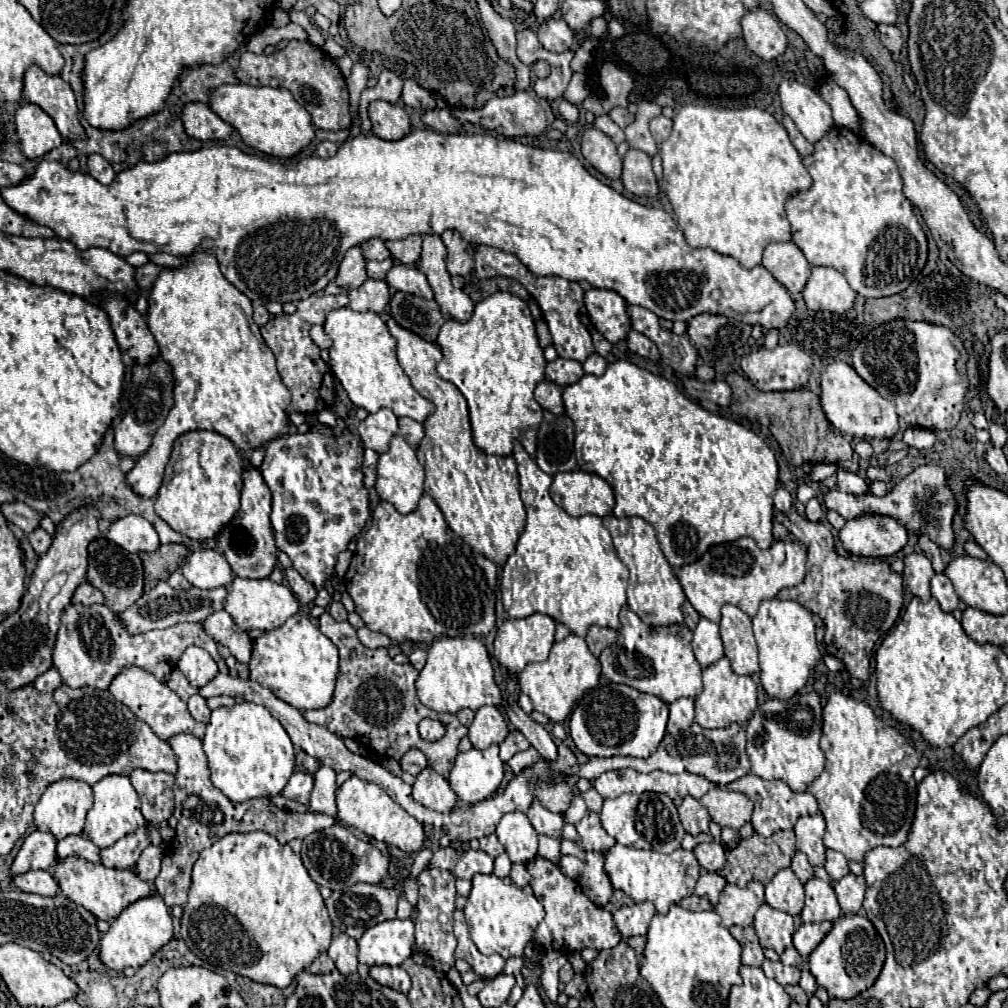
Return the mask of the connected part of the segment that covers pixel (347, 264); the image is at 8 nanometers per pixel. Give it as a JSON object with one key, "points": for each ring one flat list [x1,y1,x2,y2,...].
{"points":[[356,245,356,247,348,249,348,255,340,263,336,283,346,289,354,289,354,287,360,287,366,281,366,277,368,277,366,259,362,255,362,249]]}

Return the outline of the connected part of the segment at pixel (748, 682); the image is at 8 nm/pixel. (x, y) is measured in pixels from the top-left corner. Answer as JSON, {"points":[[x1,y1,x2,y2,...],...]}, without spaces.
{"points":[[726,657,706,667,702,671,702,681,704,681,704,691,696,697,696,723,704,729,718,729,718,727,728,727,730,723,744,723,758,705,756,683,752,681,752,677,736,675,730,669]]}

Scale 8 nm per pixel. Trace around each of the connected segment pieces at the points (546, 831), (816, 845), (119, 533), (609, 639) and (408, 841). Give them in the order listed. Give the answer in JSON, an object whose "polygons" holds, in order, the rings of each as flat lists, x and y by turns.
{"polygons":[[[538,799,532,801,526,817,530,819,532,827,542,833,542,835,552,835,552,837,560,837,560,829,562,829,562,815,556,815,552,811,548,811]],[[806,815,800,817,794,825,794,833,796,833,796,849,806,853,810,865,824,865,826,857,824,857,824,843,822,843,822,835,824,835,824,817,818,815]],[[126,515,108,527,106,539,120,545,128,553,156,551,160,547,158,533,140,515]],[[592,625,584,637,588,649,592,651,592,655,600,655,600,651,608,645,612,645,616,641,616,635,618,631,616,629,610,629,610,627,600,627,600,625]],[[352,775,346,783,342,783,342,787,336,793,336,803,338,803,338,817,356,827,358,831,376,837,378,841,390,843,406,853,416,853,424,847,426,843,426,833,422,823,418,823,414,817,410,817,398,803,394,803,390,799,390,795,378,787,376,783,368,783,364,779,356,779,356,775]]]}

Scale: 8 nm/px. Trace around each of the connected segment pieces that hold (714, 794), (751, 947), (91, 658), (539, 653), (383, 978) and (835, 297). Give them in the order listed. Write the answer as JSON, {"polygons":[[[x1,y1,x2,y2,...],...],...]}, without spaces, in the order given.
{"polygons":[[[714,785,702,799,704,807,712,815,720,827,734,827,740,829,752,817,752,801,742,791,730,791,720,785]],[[744,943,742,945,742,965,760,967,762,961,764,961,764,953,758,943]],[[72,603,62,613,62,623,54,643,54,667,62,675,68,687,94,687,108,689,110,681,130,665,138,665,152,673,156,679,166,681,168,673,174,669,176,659,182,655,184,647,198,645,205,649,216,663,220,663,220,653,216,641,206,635,200,623,180,623,162,631,148,631,140,635,130,635,124,621,106,605,82,605]],[[534,613,524,619,508,619,498,627,494,639,494,657,508,671,522,671,532,661,548,659,548,653,554,645,554,633,556,633,556,621,544,613]],[[376,965,370,967,370,977,374,981,378,981,380,985,392,987,400,993,408,993,410,991,410,977,402,967,390,967,390,965]],[[812,267,812,275,802,291,806,307,812,311,844,313,854,305,856,293,844,275,832,267]]]}

